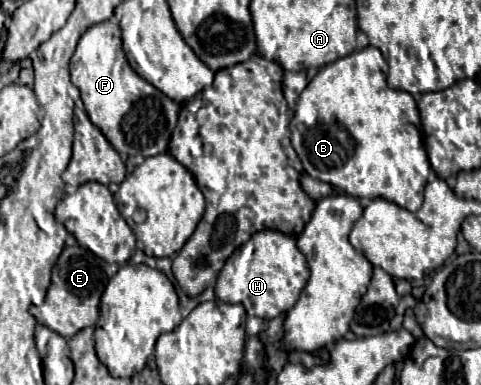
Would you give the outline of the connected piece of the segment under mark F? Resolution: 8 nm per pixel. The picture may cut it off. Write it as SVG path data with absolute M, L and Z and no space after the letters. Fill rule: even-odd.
M106 20L86 30L70 60L70 74L72 84L80 90L88 118L92 118L94 126L100 126L120 154L142 154L148 158L166 152L180 106L132 70L122 50L118 22Z

